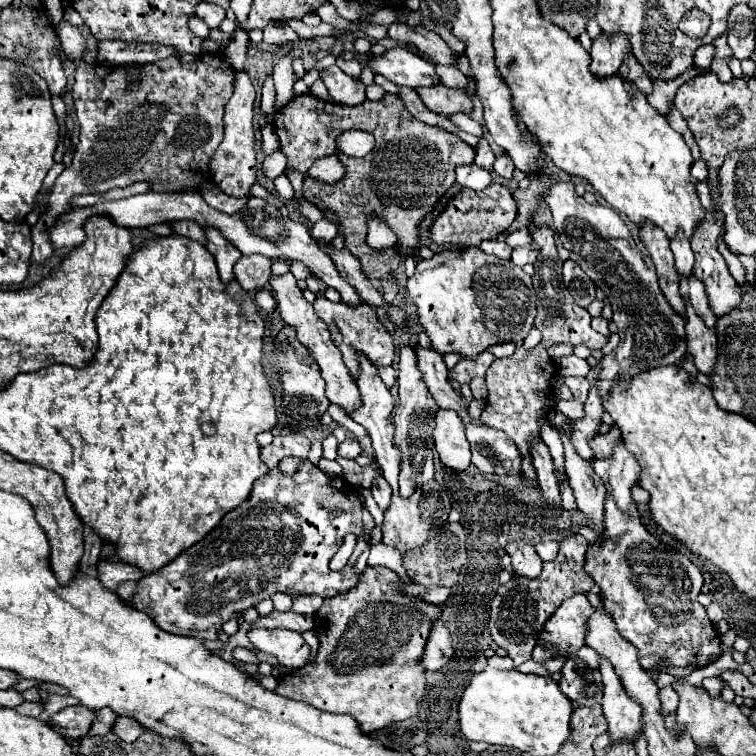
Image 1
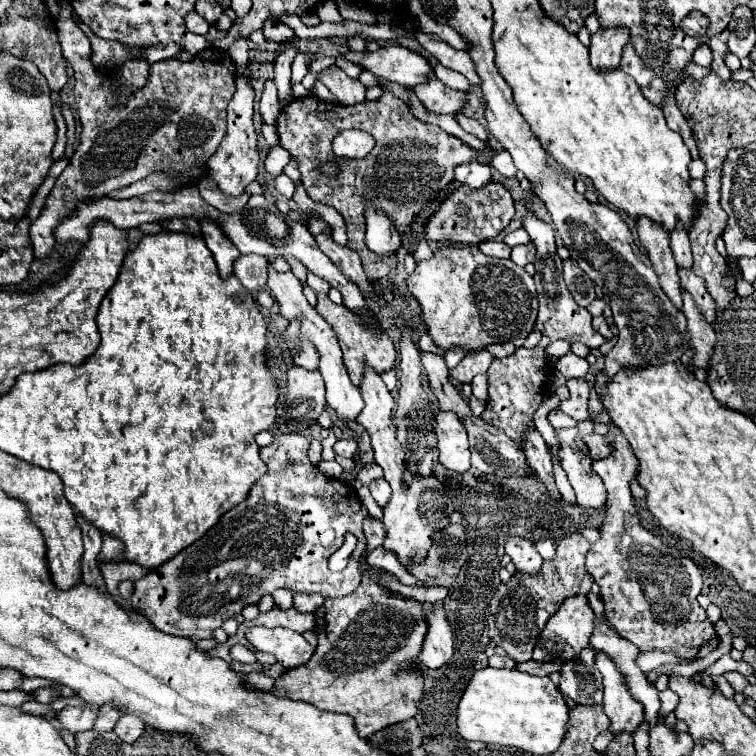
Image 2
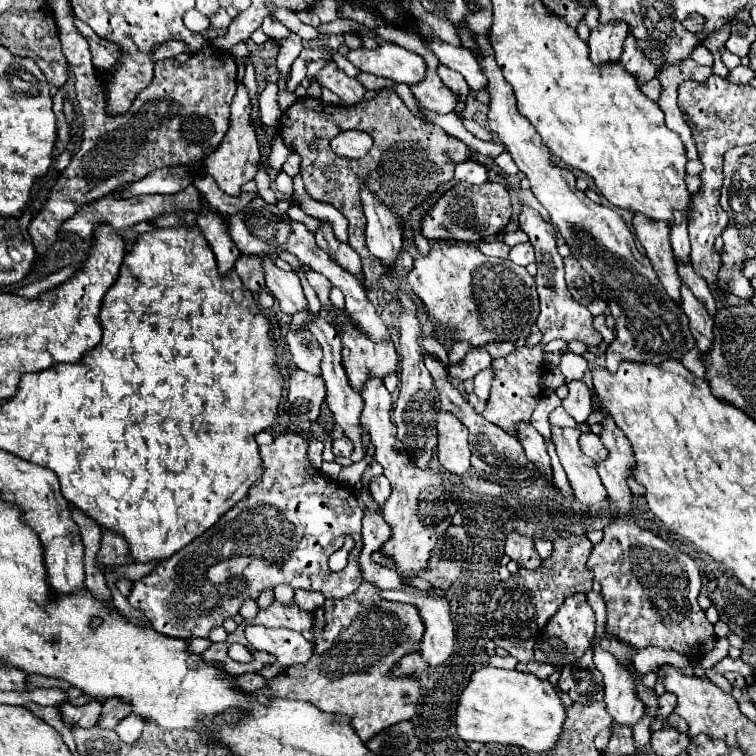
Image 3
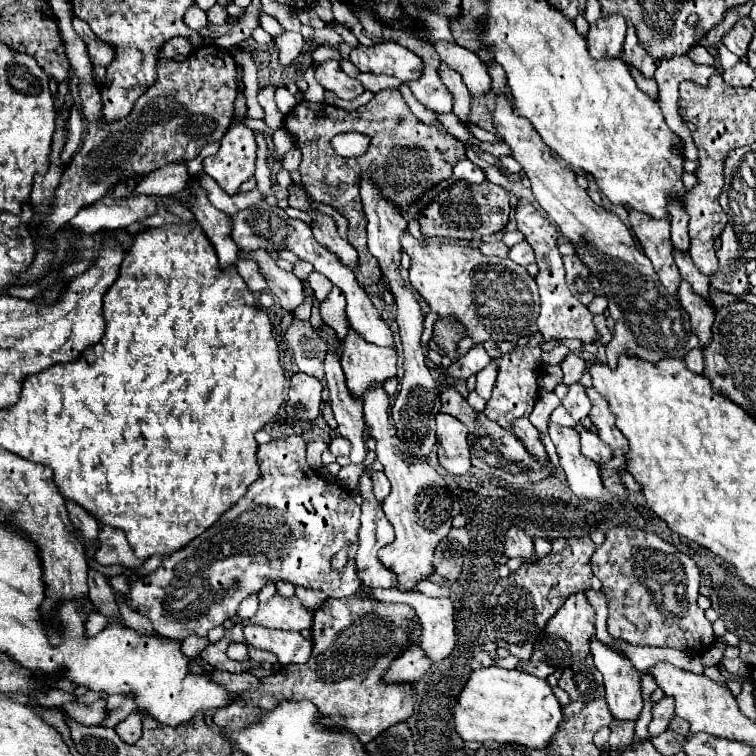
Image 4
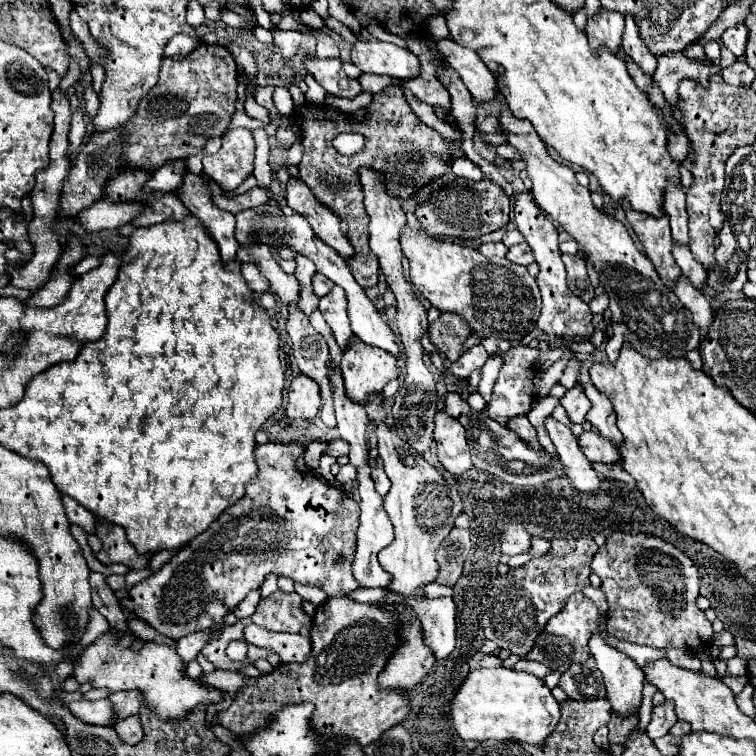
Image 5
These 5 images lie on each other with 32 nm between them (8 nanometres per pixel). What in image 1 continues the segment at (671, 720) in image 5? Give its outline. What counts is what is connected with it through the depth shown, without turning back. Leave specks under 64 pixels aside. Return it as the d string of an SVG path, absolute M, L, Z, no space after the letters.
M666 686L664 690L660 690L660 702L662 702L662 708L660 708L660 712L664 714L664 716L668 716L670 712L674 712L676 708L678 708L678 696L676 696L676 692L672 690L672 686Z

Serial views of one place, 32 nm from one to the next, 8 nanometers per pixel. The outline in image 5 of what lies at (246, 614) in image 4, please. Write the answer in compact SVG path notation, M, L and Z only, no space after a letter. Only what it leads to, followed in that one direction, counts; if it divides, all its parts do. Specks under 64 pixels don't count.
M252 590L234 610L232 614L236 618L250 618L250 614L256 610L256 602L260 602L260 590Z

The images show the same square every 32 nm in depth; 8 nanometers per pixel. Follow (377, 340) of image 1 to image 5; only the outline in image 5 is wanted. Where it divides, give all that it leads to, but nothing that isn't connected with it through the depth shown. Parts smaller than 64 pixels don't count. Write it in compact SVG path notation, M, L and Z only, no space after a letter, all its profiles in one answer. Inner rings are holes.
M316 272L312 278L312 285L318 298L322 298L330 292L334 286L334 283L323 274ZM352 338L348 350L342 356L342 378L346 398L366 406L370 394L380 394L384 386L398 378L396 358L380 348L360 344Z

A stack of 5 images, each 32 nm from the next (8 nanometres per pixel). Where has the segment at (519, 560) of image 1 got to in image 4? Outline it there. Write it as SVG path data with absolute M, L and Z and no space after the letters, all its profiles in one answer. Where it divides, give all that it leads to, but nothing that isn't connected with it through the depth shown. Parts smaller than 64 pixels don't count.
M510 526L504 534L504 554L508 558L516 558L522 556L528 562L536 560L534 556L534 546L532 546L532 538L520 528L520 526Z

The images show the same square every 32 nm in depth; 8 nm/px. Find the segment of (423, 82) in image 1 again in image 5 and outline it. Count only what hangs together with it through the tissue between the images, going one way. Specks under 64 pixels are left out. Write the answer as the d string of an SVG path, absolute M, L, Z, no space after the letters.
M358 40L352 46L352 64L362 72L386 74L400 80L416 78L420 74L420 62L412 52L380 40Z

